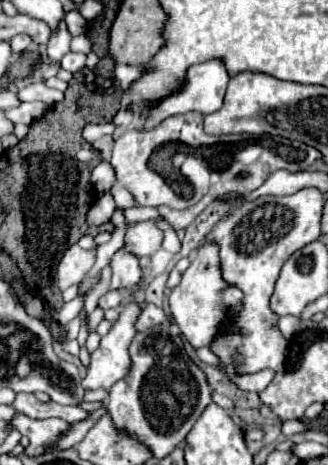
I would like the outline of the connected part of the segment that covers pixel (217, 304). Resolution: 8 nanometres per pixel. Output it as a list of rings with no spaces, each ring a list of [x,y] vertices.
[[[204,243],[192,257],[192,265],[186,269],[180,285],[170,293],[170,313],[176,321],[180,333],[192,347],[204,347],[214,341],[222,331],[220,325],[226,321],[226,311],[230,307],[240,307],[242,293],[222,281],[218,269],[218,247]]]

